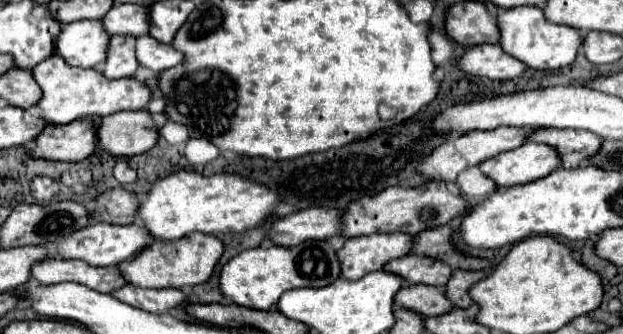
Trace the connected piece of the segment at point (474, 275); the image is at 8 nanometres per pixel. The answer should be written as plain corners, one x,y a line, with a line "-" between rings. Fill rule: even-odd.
454,271
448,285
446,285
446,297
454,303
454,307
466,309
472,305
472,299
468,295
468,289
478,283
480,279
484,279
486,273
484,271

